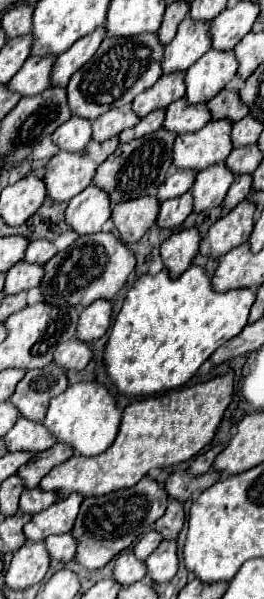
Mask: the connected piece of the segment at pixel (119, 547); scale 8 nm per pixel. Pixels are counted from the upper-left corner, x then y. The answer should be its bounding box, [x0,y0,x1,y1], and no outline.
[72,476,168,570]

